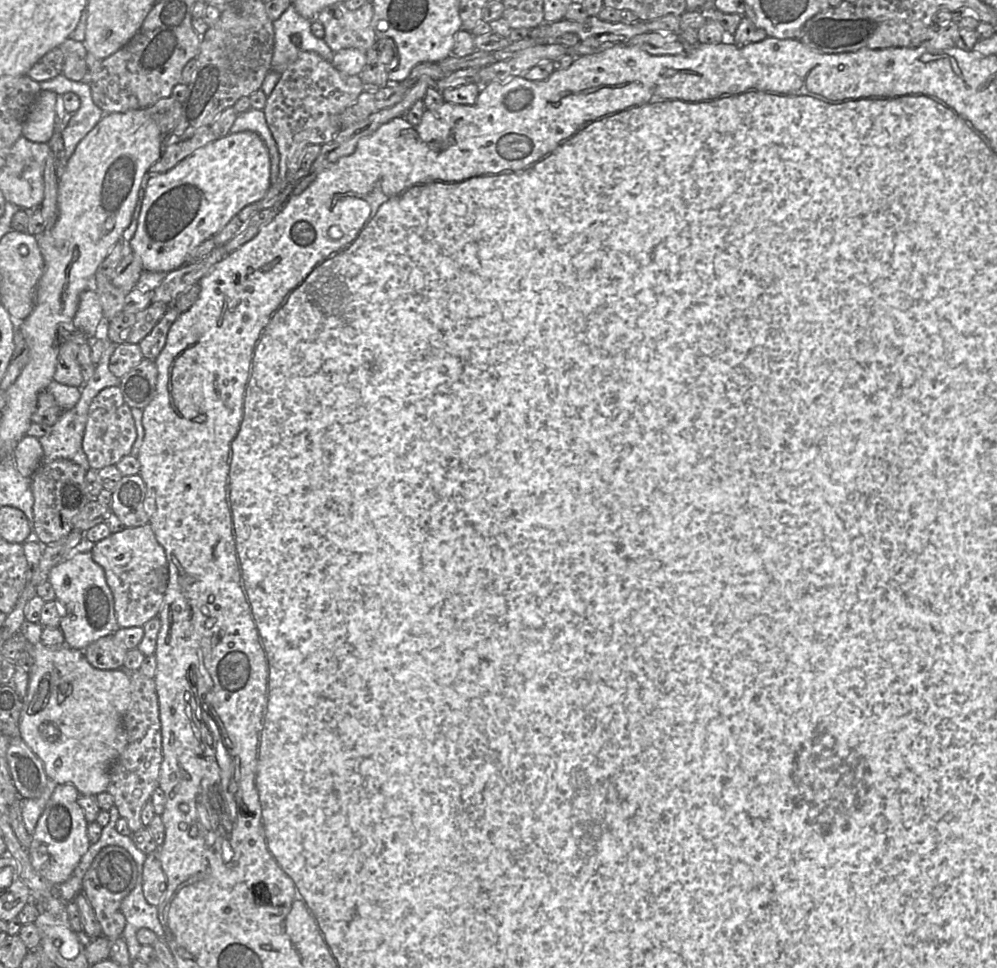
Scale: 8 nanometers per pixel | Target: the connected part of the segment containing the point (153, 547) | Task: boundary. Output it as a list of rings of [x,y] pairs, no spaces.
[[[150,523],[126,527],[88,546],[93,560],[105,572],[119,627],[143,627],[150,619],[157,617],[167,590],[169,571],[165,551],[156,540]]]

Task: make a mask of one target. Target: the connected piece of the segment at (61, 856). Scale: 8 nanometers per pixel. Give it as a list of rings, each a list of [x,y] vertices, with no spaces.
[[[71,784],[57,785],[32,834],[28,849],[31,865],[39,875],[54,885],[68,880],[91,845],[87,834],[88,822],[78,804],[80,796]]]

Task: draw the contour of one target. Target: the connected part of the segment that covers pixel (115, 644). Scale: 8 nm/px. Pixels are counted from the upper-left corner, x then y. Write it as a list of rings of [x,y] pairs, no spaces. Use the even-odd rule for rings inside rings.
[[[111,634],[88,645],[83,653],[96,669],[118,670],[124,665],[127,651],[126,647]]]

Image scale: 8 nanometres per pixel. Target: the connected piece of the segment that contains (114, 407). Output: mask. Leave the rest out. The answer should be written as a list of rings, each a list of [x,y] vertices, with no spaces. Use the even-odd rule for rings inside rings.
[[[111,386],[101,390],[90,405],[82,441],[90,467],[100,470],[109,465],[116,465],[131,453],[136,436],[131,408],[125,402],[120,387]]]

